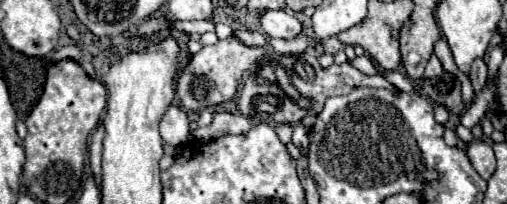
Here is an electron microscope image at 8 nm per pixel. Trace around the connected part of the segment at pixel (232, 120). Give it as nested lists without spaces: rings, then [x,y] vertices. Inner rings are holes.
[[[228,112],[214,114],[214,120],[210,126],[196,128],[194,132],[190,132],[190,140],[210,142],[228,134],[246,134],[250,128],[252,128],[252,120],[244,118],[242,114],[228,114]]]

